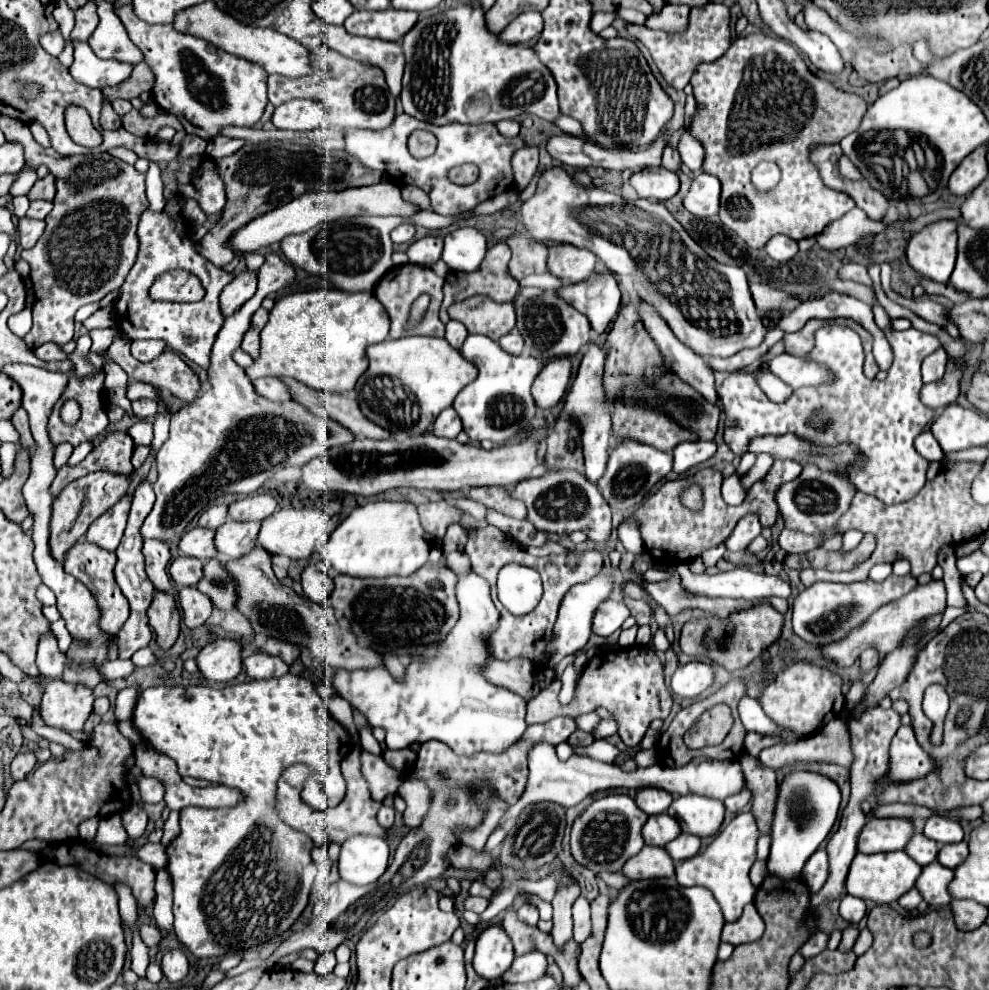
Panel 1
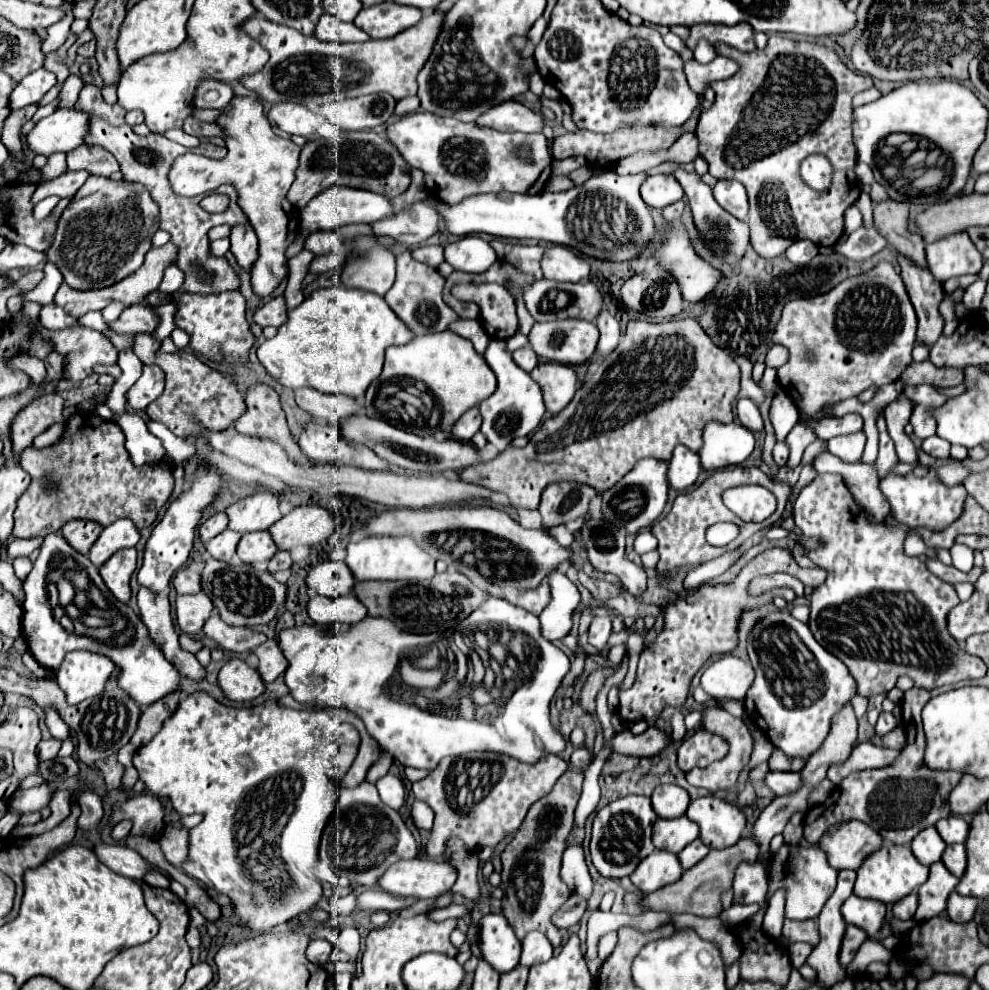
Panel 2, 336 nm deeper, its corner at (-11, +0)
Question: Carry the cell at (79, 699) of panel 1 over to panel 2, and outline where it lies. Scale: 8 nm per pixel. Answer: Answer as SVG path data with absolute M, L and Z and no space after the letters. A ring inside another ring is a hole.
M76 650L64 656L62 666L58 668L56 682L66 692L68 704L80 704L86 698L104 692L104 684L112 670L112 660L104 658L102 654Z

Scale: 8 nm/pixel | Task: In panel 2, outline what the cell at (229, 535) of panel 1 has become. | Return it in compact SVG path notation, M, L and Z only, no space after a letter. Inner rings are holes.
M268 530L264 532L252 532L252 534L244 534L240 544L238 544L238 558L246 564L256 564L256 562L264 562L270 560L274 554L278 552L272 536Z

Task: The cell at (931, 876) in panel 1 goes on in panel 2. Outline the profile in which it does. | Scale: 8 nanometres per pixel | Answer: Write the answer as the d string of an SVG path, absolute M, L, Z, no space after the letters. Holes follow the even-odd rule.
M942 862L930 866L930 878L918 890L918 910L914 920L924 922L946 910L946 900L956 888L958 878L952 876Z

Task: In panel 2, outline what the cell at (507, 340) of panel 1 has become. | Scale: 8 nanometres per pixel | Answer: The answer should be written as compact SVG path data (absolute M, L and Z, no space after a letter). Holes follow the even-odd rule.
M526 346L526 348L520 348L520 350L514 352L514 362L516 362L522 370L532 372L534 366L538 364L538 356L536 356L536 352L534 352L530 346Z

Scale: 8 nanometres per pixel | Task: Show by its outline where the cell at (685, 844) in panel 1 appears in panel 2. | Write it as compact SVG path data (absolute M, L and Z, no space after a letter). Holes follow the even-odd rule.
M694 840L692 844L688 844L688 848L684 848L684 852L678 854L682 868L688 870L688 868L692 868L694 864L698 864L698 862L708 854L708 850L710 850L710 848L704 846L700 840Z

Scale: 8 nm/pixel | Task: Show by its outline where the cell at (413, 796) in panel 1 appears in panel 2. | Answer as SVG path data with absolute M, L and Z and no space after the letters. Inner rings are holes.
M416 800L416 802L412 804L412 818L414 818L416 828L420 828L420 830L430 830L430 828L432 828L432 820L434 820L434 812L432 812L432 808L430 808L428 804Z

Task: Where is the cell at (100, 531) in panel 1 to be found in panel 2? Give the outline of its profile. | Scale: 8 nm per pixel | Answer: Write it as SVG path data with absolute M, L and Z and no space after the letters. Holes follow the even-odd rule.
M116 520L108 528L102 530L100 538L94 542L94 546L88 552L88 558L96 568L100 568L114 552L122 548L132 548L140 540L140 534L132 520Z

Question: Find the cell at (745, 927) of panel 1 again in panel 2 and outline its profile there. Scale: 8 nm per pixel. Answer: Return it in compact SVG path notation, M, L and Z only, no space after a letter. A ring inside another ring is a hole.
M784 920L784 938L794 944L794 942L808 942L812 946L818 944L820 934L818 934L818 924L816 920Z

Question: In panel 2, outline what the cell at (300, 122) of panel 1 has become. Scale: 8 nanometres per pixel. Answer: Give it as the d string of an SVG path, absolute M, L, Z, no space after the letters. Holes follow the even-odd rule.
M280 102L274 104L268 112L268 120L270 124L278 126L282 132L286 134L300 134L300 136L314 136L316 134L316 114L312 110L308 110L302 104L294 104L294 102Z

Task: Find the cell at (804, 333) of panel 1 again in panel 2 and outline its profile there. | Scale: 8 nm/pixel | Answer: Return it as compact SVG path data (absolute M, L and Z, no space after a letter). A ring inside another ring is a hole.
M878 262L872 270L844 280L840 286L832 288L826 294L814 297L796 297L786 302L782 310L782 318L774 332L774 344L782 344L790 350L790 360L778 368L778 382L782 390L794 398L800 410L800 422L792 428L786 442L790 446L788 468L796 468L802 460L802 452L808 444L812 444L818 436L812 428L808 428L806 420L822 420L828 416L824 412L826 406L834 406L846 398L858 396L866 388L884 386L900 378L904 368L912 362L912 348L916 340L916 312L904 288L900 274L894 270L890 262Z

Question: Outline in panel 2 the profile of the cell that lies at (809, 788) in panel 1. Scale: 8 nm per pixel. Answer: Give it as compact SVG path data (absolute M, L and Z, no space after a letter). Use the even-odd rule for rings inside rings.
M776 892L770 898L762 930L768 932L772 938L782 936L782 924L784 924L784 892Z

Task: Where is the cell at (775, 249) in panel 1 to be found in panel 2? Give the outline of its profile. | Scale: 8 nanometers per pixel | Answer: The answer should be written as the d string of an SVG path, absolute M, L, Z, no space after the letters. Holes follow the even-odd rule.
M798 240L788 250L786 256L792 260L792 264L808 264L818 254L818 246L810 240Z

